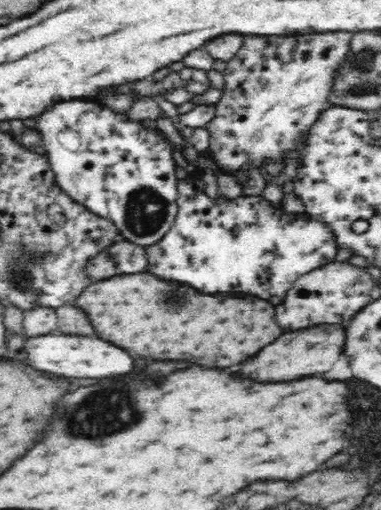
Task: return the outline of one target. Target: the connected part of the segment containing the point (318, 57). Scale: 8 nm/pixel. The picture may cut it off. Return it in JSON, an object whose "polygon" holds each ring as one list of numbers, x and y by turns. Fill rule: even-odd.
{"polygon":[[324,32,324,33,299,33,290,34,289,36,259,36,259,38,244,38,239,50,231,60,227,61,227,67,222,71,225,78,225,87,221,90,221,101,215,104,215,117,203,129,207,130,210,135,209,153,210,159,217,165,217,172,234,174,238,170,246,169,247,166,253,166,257,170,263,170,269,164,275,164,279,160,285,160,286,165,291,164,293,160,298,160,299,164,303,163,304,154,306,153,305,144,309,138,311,127,317,122,317,119,331,106,329,98,335,88,336,80,339,79,341,67,344,60,347,59,351,52,351,32]]}

